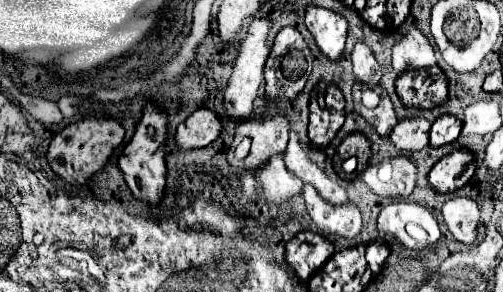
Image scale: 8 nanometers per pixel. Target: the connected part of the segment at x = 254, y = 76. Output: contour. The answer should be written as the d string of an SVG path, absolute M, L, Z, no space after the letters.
M267 17L253 19L249 29L247 29L245 39L239 45L239 53L235 57L235 67L233 67L233 73L229 77L229 85L225 91L225 109L227 109L227 115L231 115L231 117L245 119L253 113L253 101L255 101L259 85L263 81L263 67L265 67L265 61L267 61L269 51L271 51L267 45L269 29L271 29L271 23Z

